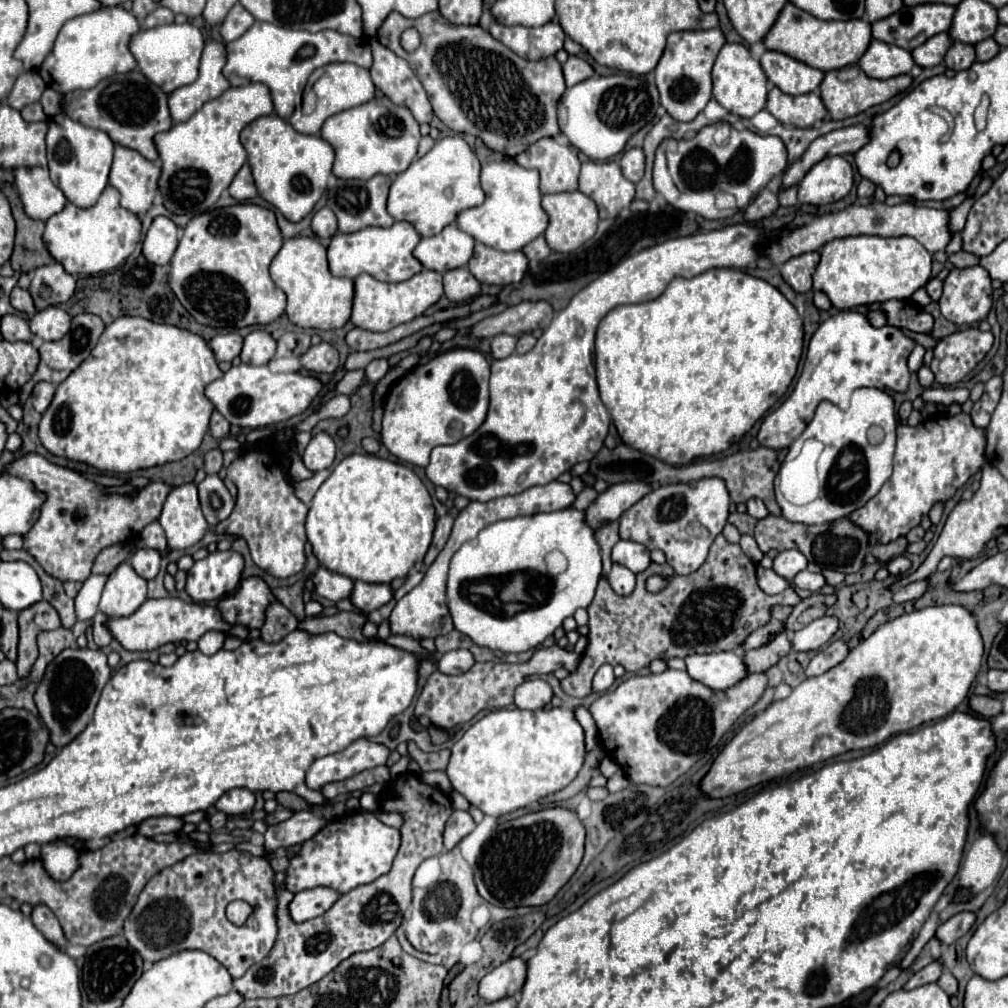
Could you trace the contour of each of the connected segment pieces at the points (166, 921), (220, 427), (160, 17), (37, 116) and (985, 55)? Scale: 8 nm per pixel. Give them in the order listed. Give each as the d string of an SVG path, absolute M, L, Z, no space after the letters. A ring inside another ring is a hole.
M227 851L227 853L195 853L179 863L159 871L149 879L145 889L141 891L131 915L125 921L123 935L129 945L143 957L145 963L155 963L157 959L169 957L173 951L183 949L201 949L223 963L229 973L237 979L245 975L245 971L265 959L277 939L277 887L273 883L275 871L267 857L255 857L247 851ZM235 901L247 901L253 907L253 913L245 921L243 927L235 927L225 917L225 907Z
M213 411L211 421L209 421L209 431L211 431L211 435L213 435L215 439L223 439L223 437L229 435L229 423L225 421L225 417L223 417L221 413Z
M157 7L151 15L147 15L147 19L143 21L143 27L157 27L161 23L173 23L175 13L165 9L165 7Z
M31 103L31 105L23 107L23 109L21 109L21 117L23 117L25 121L45 121L45 119L47 119L45 113L43 113L43 107L41 107L39 103Z
M993 37L983 39L981 43L975 45L975 55L977 55L975 61L989 61L989 59L993 59L997 55L997 51L999 51L999 45L995 43Z

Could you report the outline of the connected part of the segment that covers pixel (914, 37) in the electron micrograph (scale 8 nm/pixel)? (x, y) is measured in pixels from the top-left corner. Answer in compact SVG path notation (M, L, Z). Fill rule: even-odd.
M925 3L915 7L901 7L901 11L879 19L871 25L873 39L913 51L929 37L949 31L955 7L941 3Z

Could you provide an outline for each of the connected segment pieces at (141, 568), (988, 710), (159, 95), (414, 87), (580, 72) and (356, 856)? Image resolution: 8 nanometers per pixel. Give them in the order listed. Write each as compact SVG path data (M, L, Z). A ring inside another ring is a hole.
M139 549L133 557L131 557L131 565L137 571L137 575L141 575L143 579L153 579L159 573L161 567L161 555L155 549Z
M973 695L969 699L969 705L971 705L971 709L975 713L979 713L979 715L983 715L987 719L993 717L993 715L997 715L997 713L1001 713L1001 707L1003 707L999 699L989 697L989 695Z
M133 71L133 73L107 77L89 91L67 93L63 99L63 111L73 121L105 131L113 143L133 149L149 161L157 161L159 155L153 143L153 135L161 131L169 131L169 127L173 125L173 121L169 119L169 107L165 99L167 95L157 85L149 83L149 79L145 79L145 75L141 75L139 71Z
M371 39L371 49L371 79L375 87L383 91L393 103L409 107L419 123L429 123L433 117L433 109L429 97L425 95L425 89L421 87L421 81L417 79L409 63L383 47L377 39Z
M573 55L561 67L563 67L563 77L565 77L565 85L567 87L573 87L573 85L577 85L577 83L581 83L581 81L585 81L585 79L595 75L591 65L585 59L573 57Z
M351 811L331 821L329 827L325 827L325 831L319 831L313 839L303 843L297 857L293 857L289 863L285 885L293 893L323 885L333 887L343 895L387 873L391 869L399 845L399 829L381 823L371 811Z

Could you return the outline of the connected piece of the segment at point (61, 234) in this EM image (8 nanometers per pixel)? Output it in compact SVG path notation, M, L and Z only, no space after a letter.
M111 185L105 187L97 205L81 209L73 203L67 203L63 211L53 215L47 221L43 241L51 257L65 267L65 271L75 275L95 275L119 267L139 243L141 221L119 205L119 191Z

